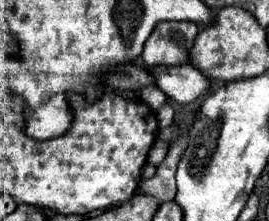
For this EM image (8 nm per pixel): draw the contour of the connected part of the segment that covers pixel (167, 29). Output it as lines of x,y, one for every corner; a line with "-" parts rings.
161,22
145,42
145,66
181,66
189,62
189,52
197,38
193,22

